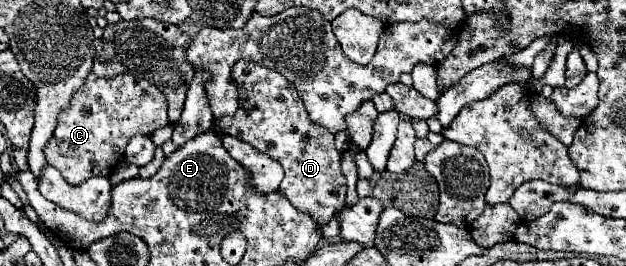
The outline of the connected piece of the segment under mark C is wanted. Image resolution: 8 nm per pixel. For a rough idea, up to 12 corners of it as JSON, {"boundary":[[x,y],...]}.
{"boundary":[[132,74],[92,78],[58,116],[46,160],[68,184],[108,176],[168,120]]}

